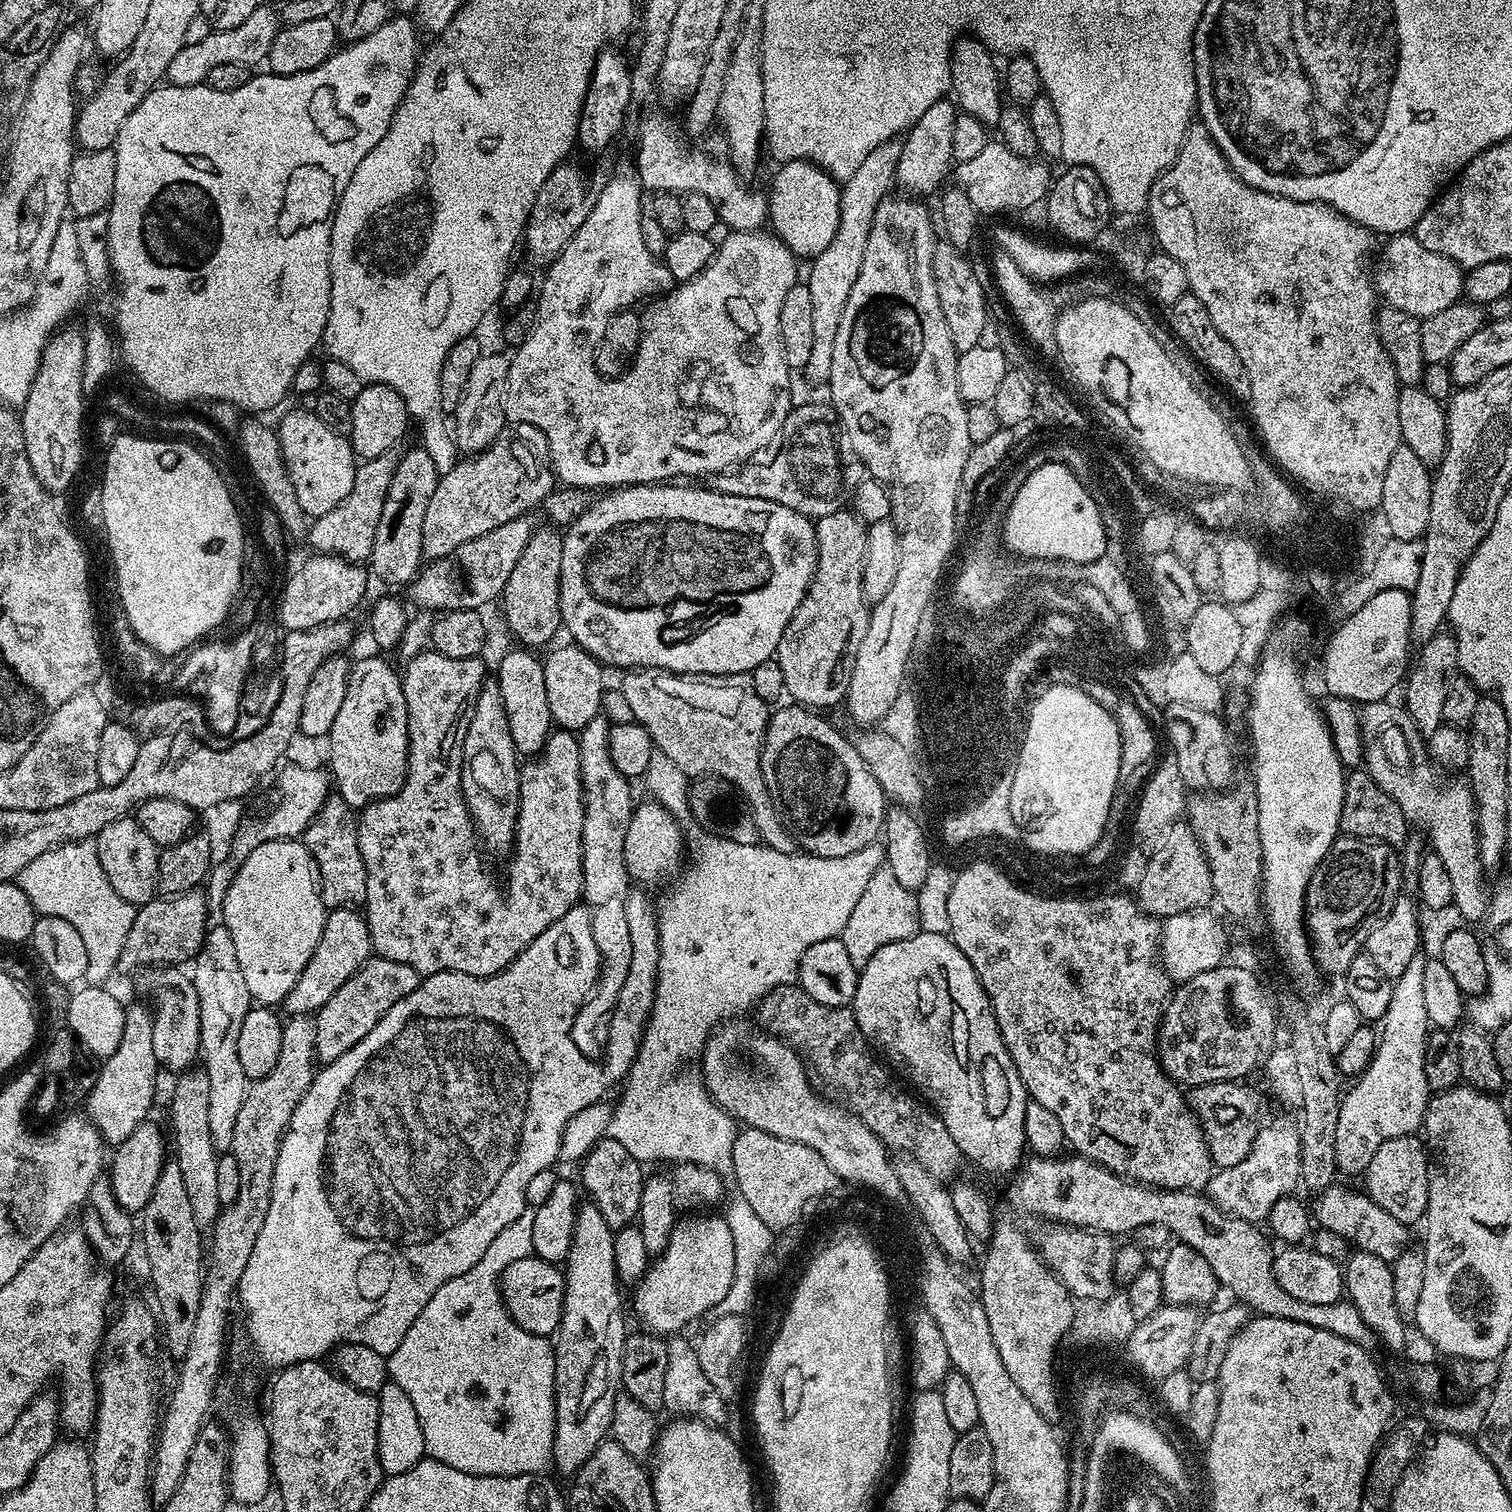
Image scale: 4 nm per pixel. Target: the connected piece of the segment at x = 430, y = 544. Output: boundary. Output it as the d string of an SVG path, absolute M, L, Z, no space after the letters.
M532 424L505 426L486 451L462 460L452 466L457 468L441 475L430 497L430 506L426 506L426 518L422 518L425 561L441 560L458 550L460 544L490 534L490 530L498 530L498 526L506 526L506 522L531 513L531 508L535 504L543 505L558 484L546 438Z

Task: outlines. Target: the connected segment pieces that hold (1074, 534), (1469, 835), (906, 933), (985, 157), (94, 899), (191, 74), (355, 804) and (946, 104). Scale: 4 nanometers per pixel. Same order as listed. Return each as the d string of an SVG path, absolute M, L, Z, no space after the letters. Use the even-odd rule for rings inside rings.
M1046 463L1025 478L1004 515L1002 544L1030 560L1064 560L1090 563L1105 559L1110 548L1110 532L1104 529L1101 505L1065 464Z
M1376 700L1374 703L1361 705L1359 709L1360 733L1363 734L1364 742L1365 771L1380 789L1386 791L1390 798L1394 798L1394 802L1398 802L1398 806L1407 820L1415 823L1417 820L1424 827L1423 835L1426 837L1431 851L1438 858L1442 858L1442 862L1450 874L1450 882L1454 885L1452 903L1455 911L1460 911L1468 920L1480 920L1484 915L1489 915L1490 892L1488 896L1488 888L1484 885L1480 874L1482 865L1476 837L1476 800L1472 796L1472 789L1463 779L1447 780L1446 777L1439 776L1439 774L1444 774L1441 774L1437 765L1429 759L1425 737L1417 733L1407 709L1403 705L1399 703L1396 705L1393 702L1392 700Z
M882 866L870 878L862 898L854 906L839 939L846 946L846 954L850 954L850 962L854 962L856 969L866 966L882 946L890 946L890 942L902 942L906 938L915 936L920 931L918 922L918 902L916 892L902 886L898 878L894 878L891 868Z
M990 142L982 154L970 158L970 162L959 162L954 168L954 180L964 191L966 198L976 207L977 213L996 216L999 212L1020 212L1023 208L1032 208L1043 201L1052 187L1054 172L1044 164L1043 159L1027 160L1014 150L999 142Z
M95 839L72 840L68 844L60 844L50 848L20 871L18 883L26 898L36 907L40 916L57 916L70 922L74 930L78 930L82 942L86 942L86 974L84 980L92 986L104 986L116 972L116 963L122 954L122 946L126 946L126 934L130 934L130 926L134 926L137 905L126 902L126 898L118 898L114 886L110 886L110 878L106 878L106 870L102 870L102 862L98 862L98 850Z
M261 6L254 10L254 14L250 14L250 18L246 18L246 22L242 22L242 26L234 30L209 31L208 36L202 38L202 42L185 44L182 50L178 50L178 54L174 54L174 62L170 62L166 73L167 83L178 88L189 88L195 84L205 83L210 70L214 70L214 66L222 66L222 62L255 66L259 60L260 63L267 61L270 46L281 27L282 21L277 9Z
M364 656L352 664L346 686L346 698L334 718L326 737L328 756L332 759L330 776L335 791L354 810L363 809L373 800L384 800L393 796L404 785L408 773L408 715L406 714L406 694L399 671L396 672L380 656Z
M945 98L934 102L934 106L930 106L930 110L926 110L926 114L922 114L922 118L918 118L918 122L914 122L908 129L903 137L902 154L898 154L898 168L896 170L896 184L901 193L913 198L925 198L924 196L930 195L932 191L935 193L945 183L943 180L947 176L949 179L954 168L952 155L954 154L954 122L957 115L958 109L955 103L951 99Z

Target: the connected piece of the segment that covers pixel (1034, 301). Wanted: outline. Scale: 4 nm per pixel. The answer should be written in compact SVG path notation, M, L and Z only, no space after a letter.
M997 251L995 255L996 257L992 260L992 272L996 275L996 288L1000 291L1005 306L1012 311L1017 326L1024 331L1023 339L1029 345L1032 343L1038 351L1055 357L1057 355L1055 326L1060 312L1064 308L1071 308L1077 302L1078 295L1076 295L1075 286L1070 284L1072 282L1036 283L1027 277L1018 268L1014 259L1008 257L1005 252Z

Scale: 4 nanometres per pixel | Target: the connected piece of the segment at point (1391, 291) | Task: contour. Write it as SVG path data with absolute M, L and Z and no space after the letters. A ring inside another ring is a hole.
M1396 234L1389 240L1392 241L1385 246L1384 253L1376 264L1376 276L1374 272L1374 287L1387 307L1397 308L1417 318L1425 318L1446 310L1463 297L1465 273L1459 264L1442 254L1434 254L1434 250L1426 250L1426 246L1422 246L1422 242L1418 242L1415 235Z

